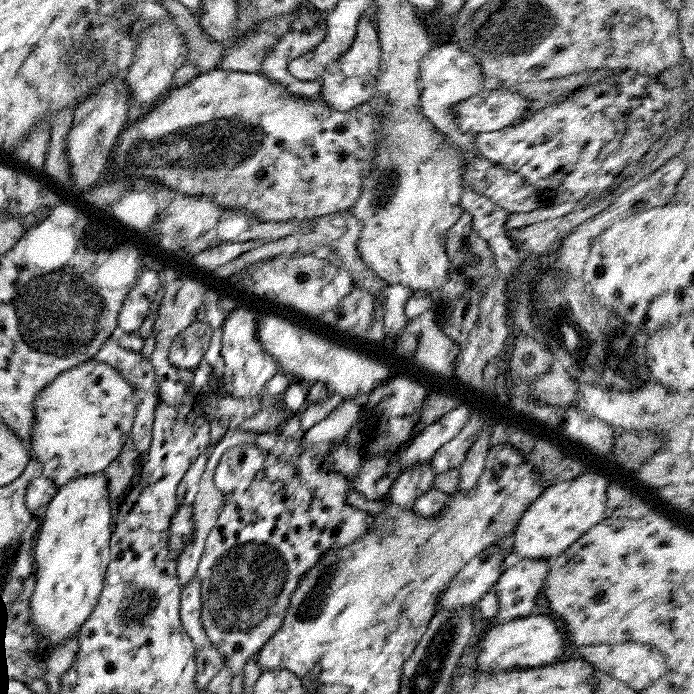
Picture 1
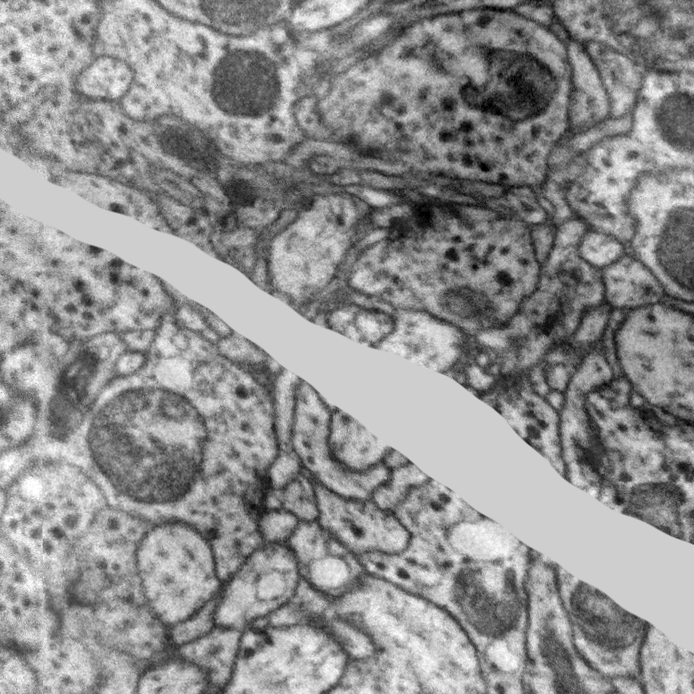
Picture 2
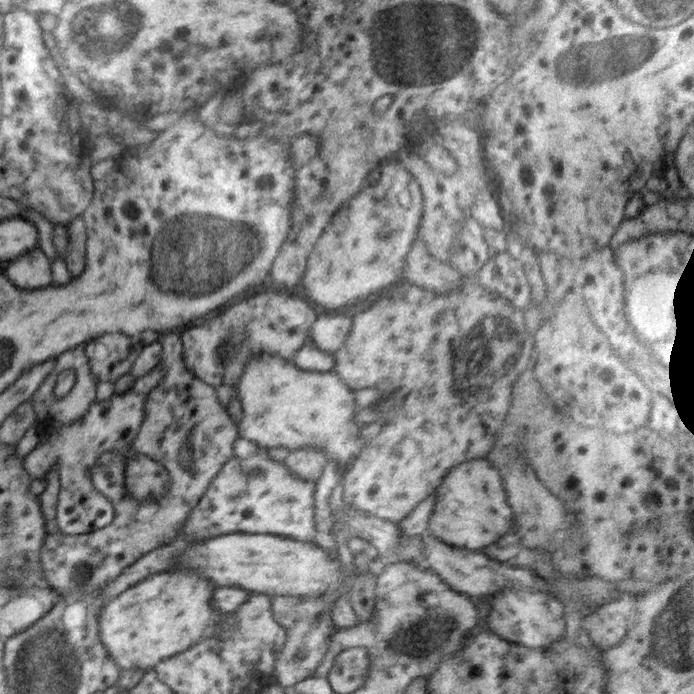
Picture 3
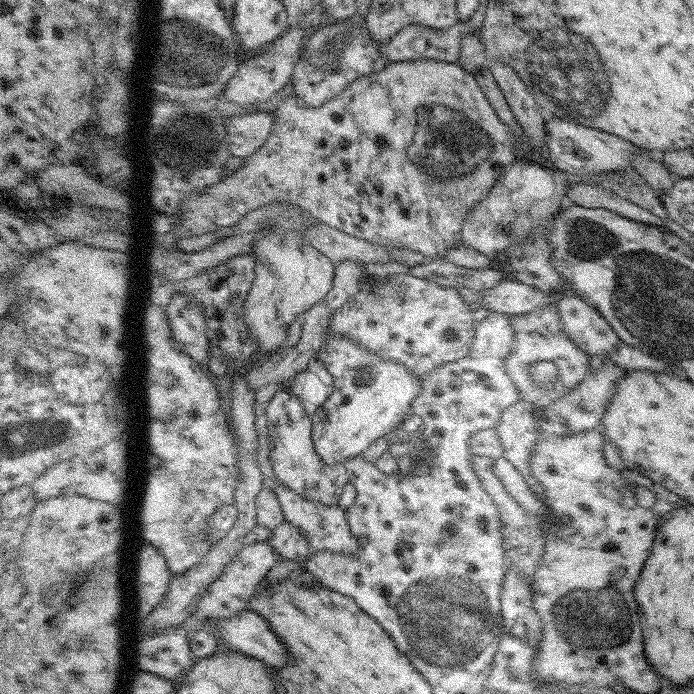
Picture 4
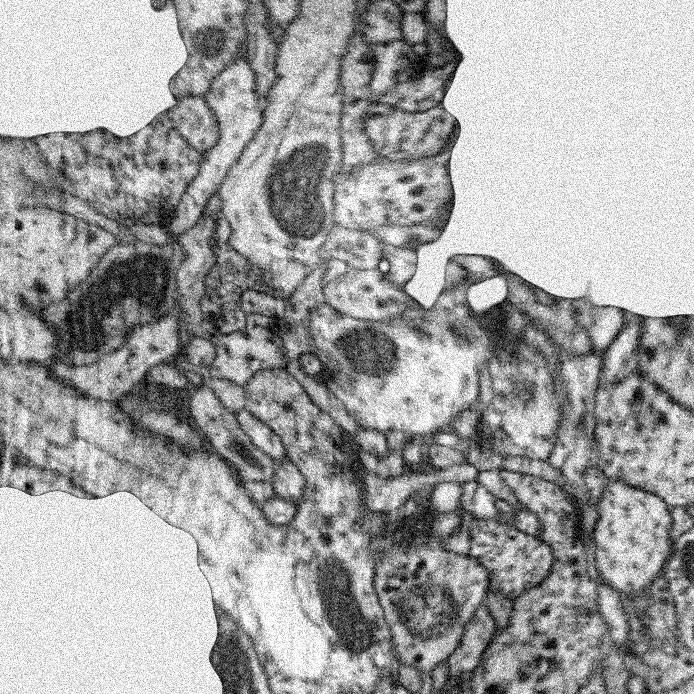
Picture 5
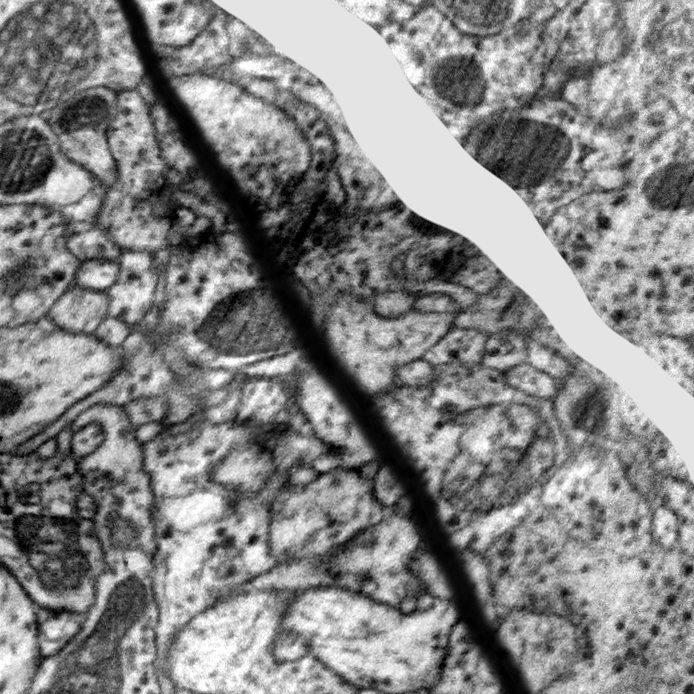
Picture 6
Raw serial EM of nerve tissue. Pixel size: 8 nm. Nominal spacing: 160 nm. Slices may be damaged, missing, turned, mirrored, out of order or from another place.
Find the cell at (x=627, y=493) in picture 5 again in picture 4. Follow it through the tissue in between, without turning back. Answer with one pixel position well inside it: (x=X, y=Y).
(x=678, y=593)

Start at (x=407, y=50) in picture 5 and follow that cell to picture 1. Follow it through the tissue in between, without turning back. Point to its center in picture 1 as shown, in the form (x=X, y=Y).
(x=340, y=27)

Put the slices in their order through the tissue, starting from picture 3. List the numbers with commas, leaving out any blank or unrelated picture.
3, 6, 2, 4, 1, 5

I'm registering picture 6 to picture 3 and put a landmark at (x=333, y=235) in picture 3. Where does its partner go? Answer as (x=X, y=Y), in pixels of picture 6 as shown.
(x=343, y=349)

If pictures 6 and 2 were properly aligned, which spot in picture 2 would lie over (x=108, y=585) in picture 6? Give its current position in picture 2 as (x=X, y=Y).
(x=565, y=619)

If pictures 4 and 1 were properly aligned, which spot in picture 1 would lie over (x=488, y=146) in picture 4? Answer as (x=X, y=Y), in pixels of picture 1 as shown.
(x=176, y=151)

